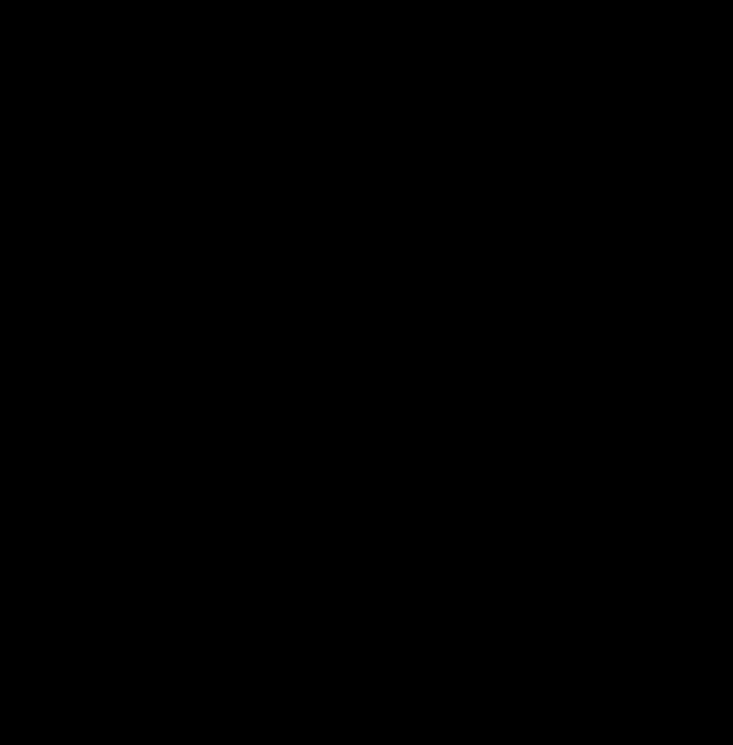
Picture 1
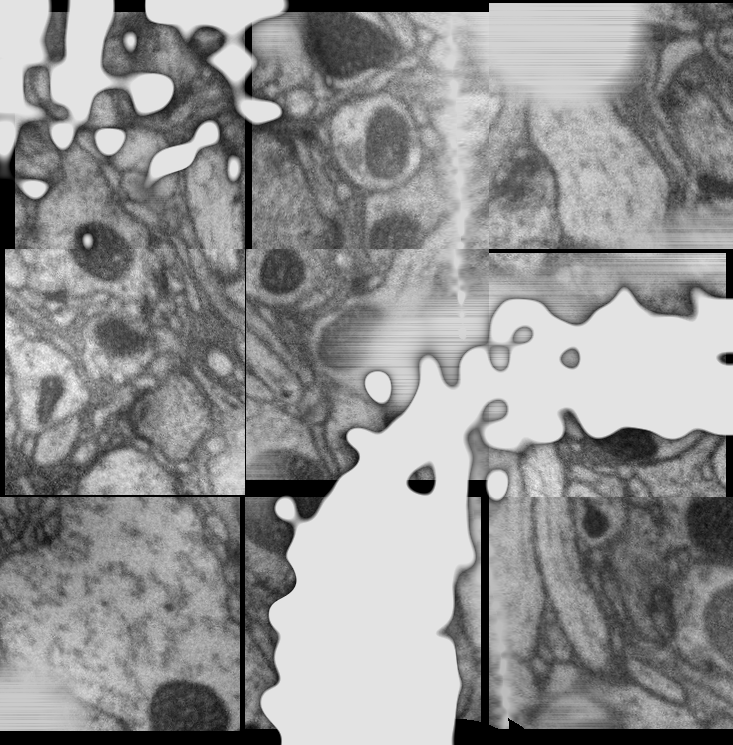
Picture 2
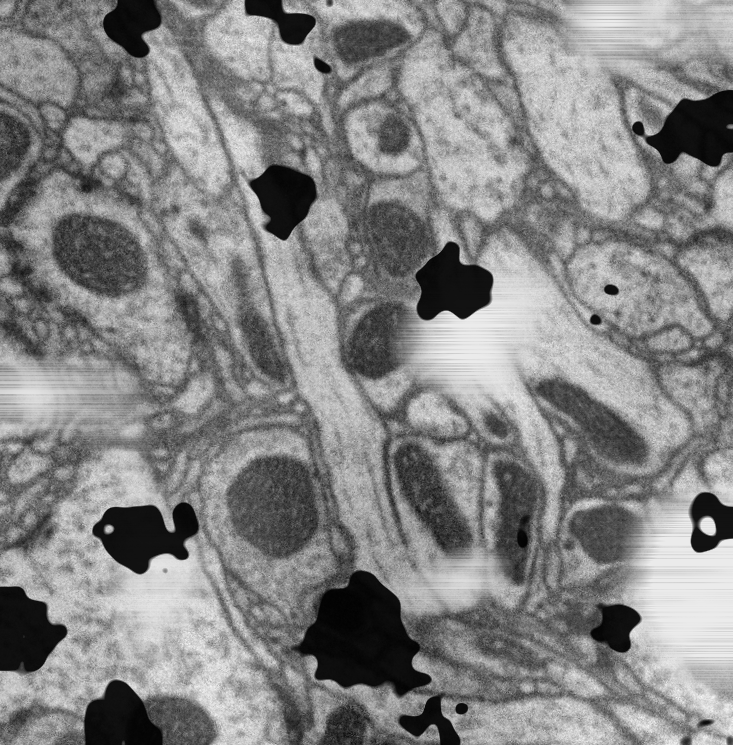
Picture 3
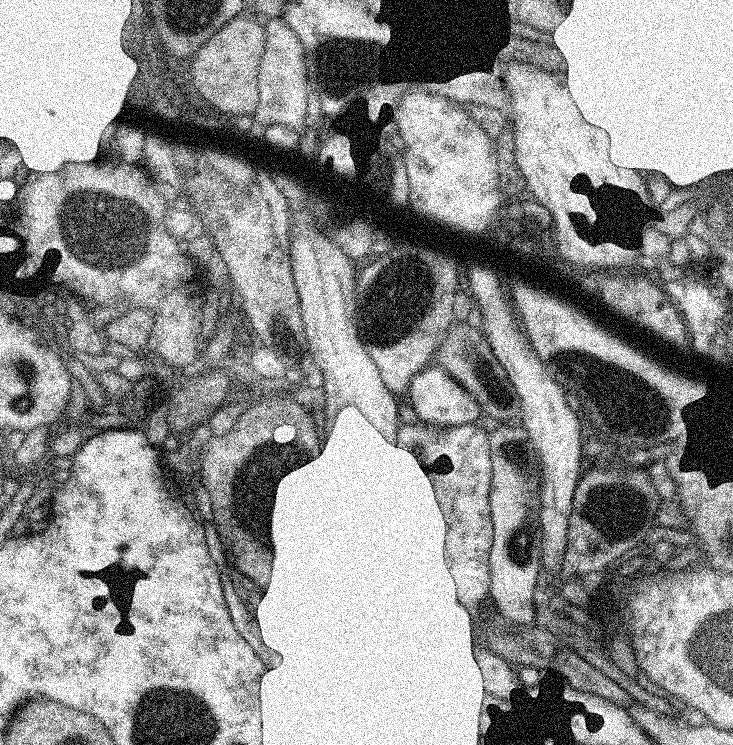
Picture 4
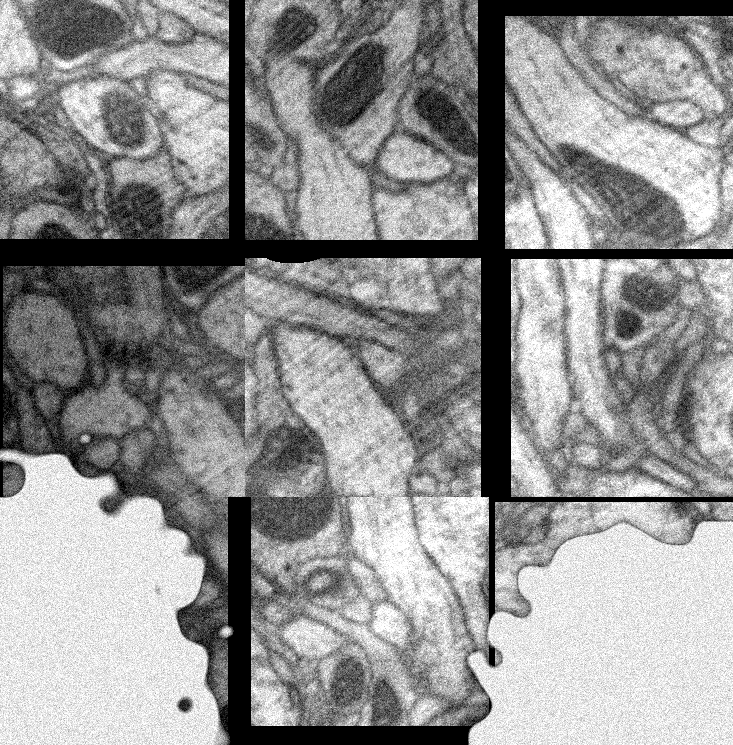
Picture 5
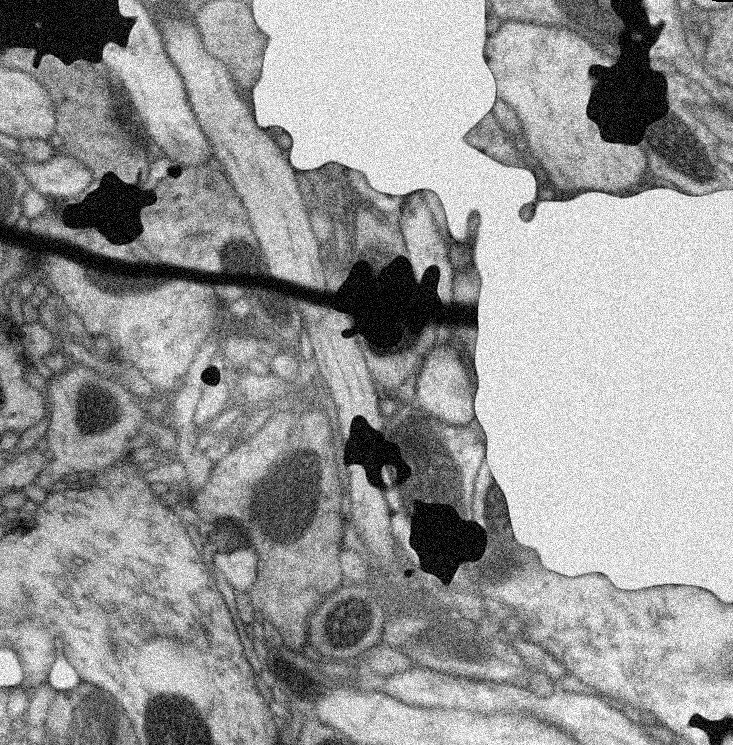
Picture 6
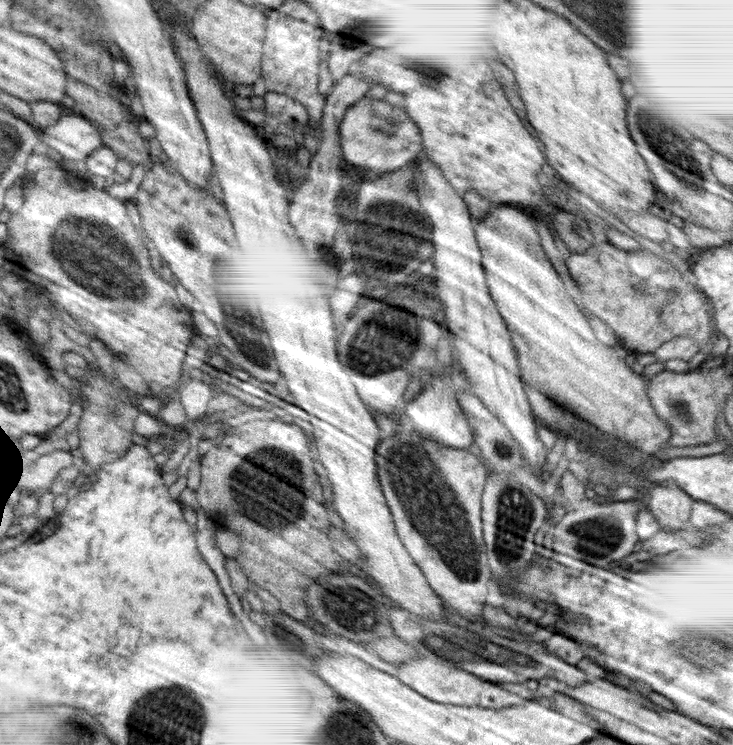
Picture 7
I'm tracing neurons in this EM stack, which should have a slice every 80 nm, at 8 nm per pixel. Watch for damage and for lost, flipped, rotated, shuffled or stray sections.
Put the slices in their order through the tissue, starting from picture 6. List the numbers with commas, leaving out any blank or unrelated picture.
6, 7, 3, 4, 5, 2

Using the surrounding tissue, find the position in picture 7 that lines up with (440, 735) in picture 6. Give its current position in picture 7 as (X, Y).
(464, 736)

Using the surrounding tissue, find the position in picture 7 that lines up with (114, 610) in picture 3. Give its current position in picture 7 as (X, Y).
(118, 601)

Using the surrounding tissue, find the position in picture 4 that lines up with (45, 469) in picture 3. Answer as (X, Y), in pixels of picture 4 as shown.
(50, 458)

